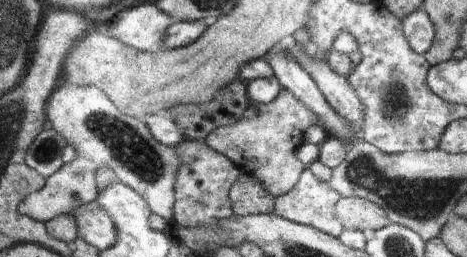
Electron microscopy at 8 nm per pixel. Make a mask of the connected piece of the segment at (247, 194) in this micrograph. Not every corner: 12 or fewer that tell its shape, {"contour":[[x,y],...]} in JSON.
{"contour":[[240,172],[230,196],[237,216],[272,213],[274,197]]}

